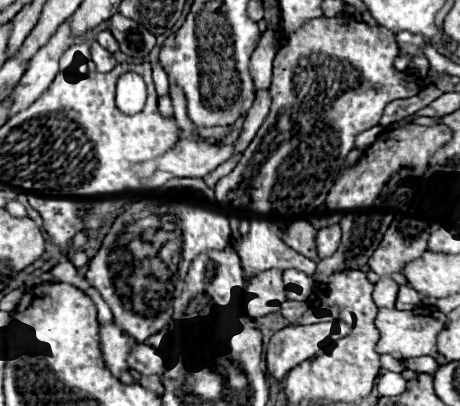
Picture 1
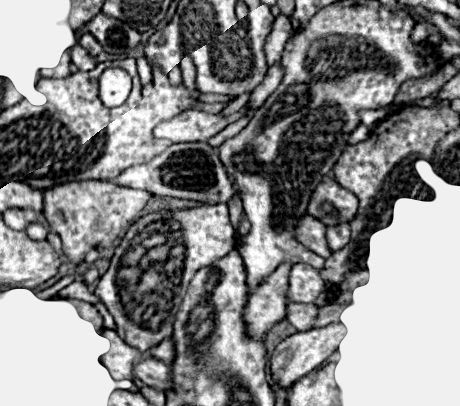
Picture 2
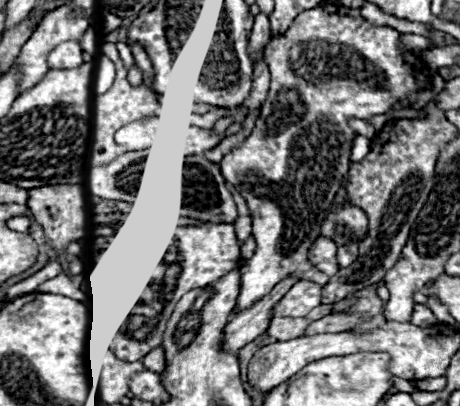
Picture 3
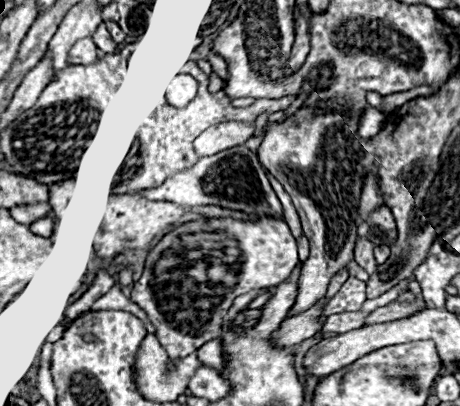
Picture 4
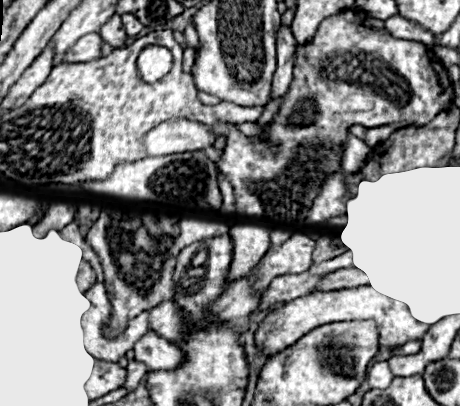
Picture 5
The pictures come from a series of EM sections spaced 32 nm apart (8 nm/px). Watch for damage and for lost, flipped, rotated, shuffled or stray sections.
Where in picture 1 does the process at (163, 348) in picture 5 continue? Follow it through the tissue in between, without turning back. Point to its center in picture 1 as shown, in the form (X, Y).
(144, 360)

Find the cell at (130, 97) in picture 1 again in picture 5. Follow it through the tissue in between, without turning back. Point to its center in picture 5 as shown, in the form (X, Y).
(155, 63)

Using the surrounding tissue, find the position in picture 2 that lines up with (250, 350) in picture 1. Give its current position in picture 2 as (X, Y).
(255, 362)

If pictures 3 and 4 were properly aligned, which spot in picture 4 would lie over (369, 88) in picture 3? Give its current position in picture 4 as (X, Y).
(399, 64)

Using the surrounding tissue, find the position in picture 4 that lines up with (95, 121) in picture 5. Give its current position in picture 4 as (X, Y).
(139, 138)

